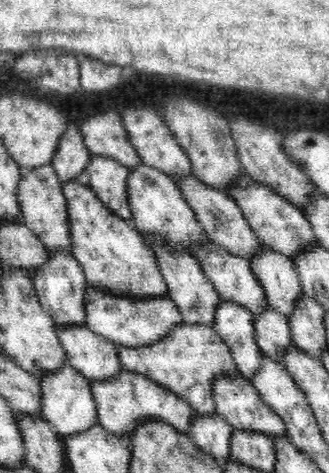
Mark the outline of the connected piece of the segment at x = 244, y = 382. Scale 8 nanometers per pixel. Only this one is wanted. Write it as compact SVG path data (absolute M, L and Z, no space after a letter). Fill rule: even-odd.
M241 374L239 377L216 377L212 391L216 403L216 413L225 418L233 428L259 432L269 436L272 440L287 436L284 421L275 412L272 412L271 408L261 399L260 392L255 389L251 380L245 379Z

